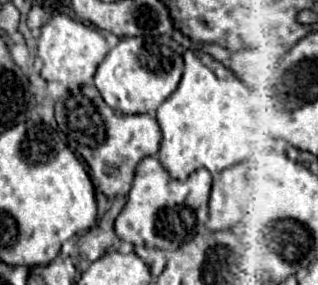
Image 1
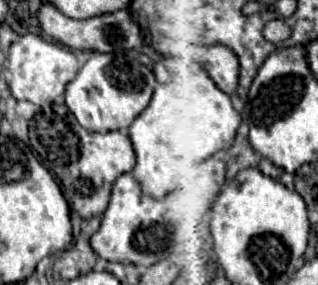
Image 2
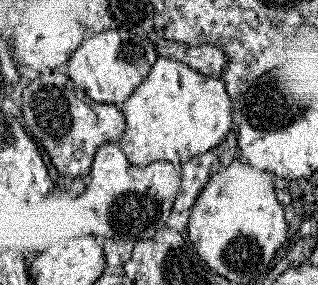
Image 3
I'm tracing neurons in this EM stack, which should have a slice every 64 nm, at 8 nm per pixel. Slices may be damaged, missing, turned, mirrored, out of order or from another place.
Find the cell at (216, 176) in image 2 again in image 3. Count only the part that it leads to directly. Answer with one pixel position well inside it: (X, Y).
(194, 177)

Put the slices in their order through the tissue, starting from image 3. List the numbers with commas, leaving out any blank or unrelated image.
3, 1, 2

